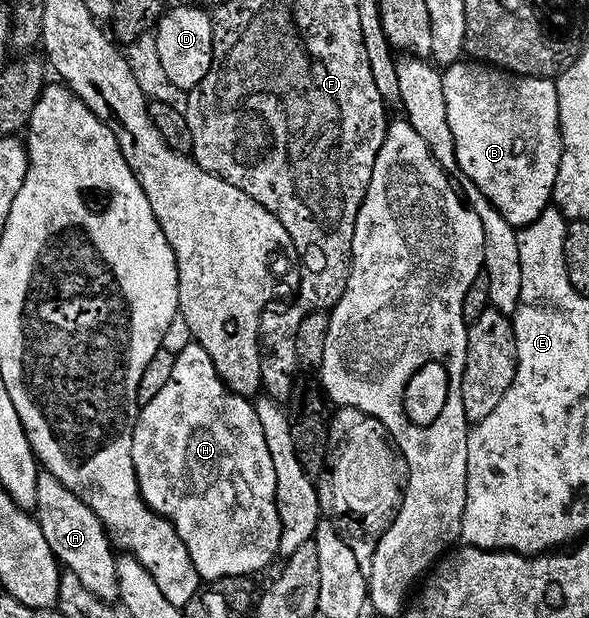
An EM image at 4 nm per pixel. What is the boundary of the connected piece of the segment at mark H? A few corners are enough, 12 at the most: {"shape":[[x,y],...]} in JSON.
{"shape":[[198,344],[140,410],[134,471],[205,582],[280,557],[255,404]]}

